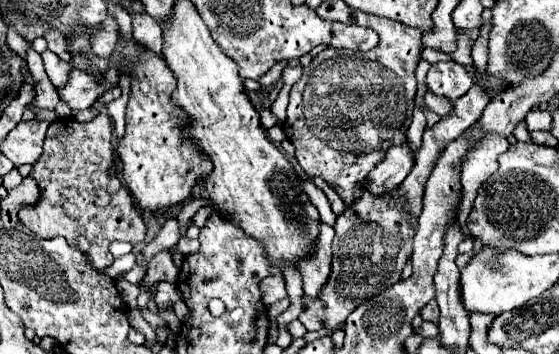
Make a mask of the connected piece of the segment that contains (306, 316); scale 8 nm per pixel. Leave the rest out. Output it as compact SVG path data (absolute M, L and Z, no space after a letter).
M472 86L468 94L460 96L454 102L454 108L450 114L440 118L432 128L424 130L422 146L416 150L416 166L408 174L406 182L398 186L398 190L392 190L390 194L380 194L378 198L370 194L366 182L362 182L362 196L340 216L336 216L336 236L332 242L332 270L328 276L328 282L322 286L318 298L304 296L304 310L298 316L298 320L306 326L306 330L322 330L322 328L336 328L338 324L346 322L348 314L366 302L368 298L382 294L386 288L394 286L400 280L404 264L412 256L412 238L418 226L418 216L422 212L422 200L424 200L424 186L448 146L454 138L458 138L468 126L472 126L490 98L480 86Z

